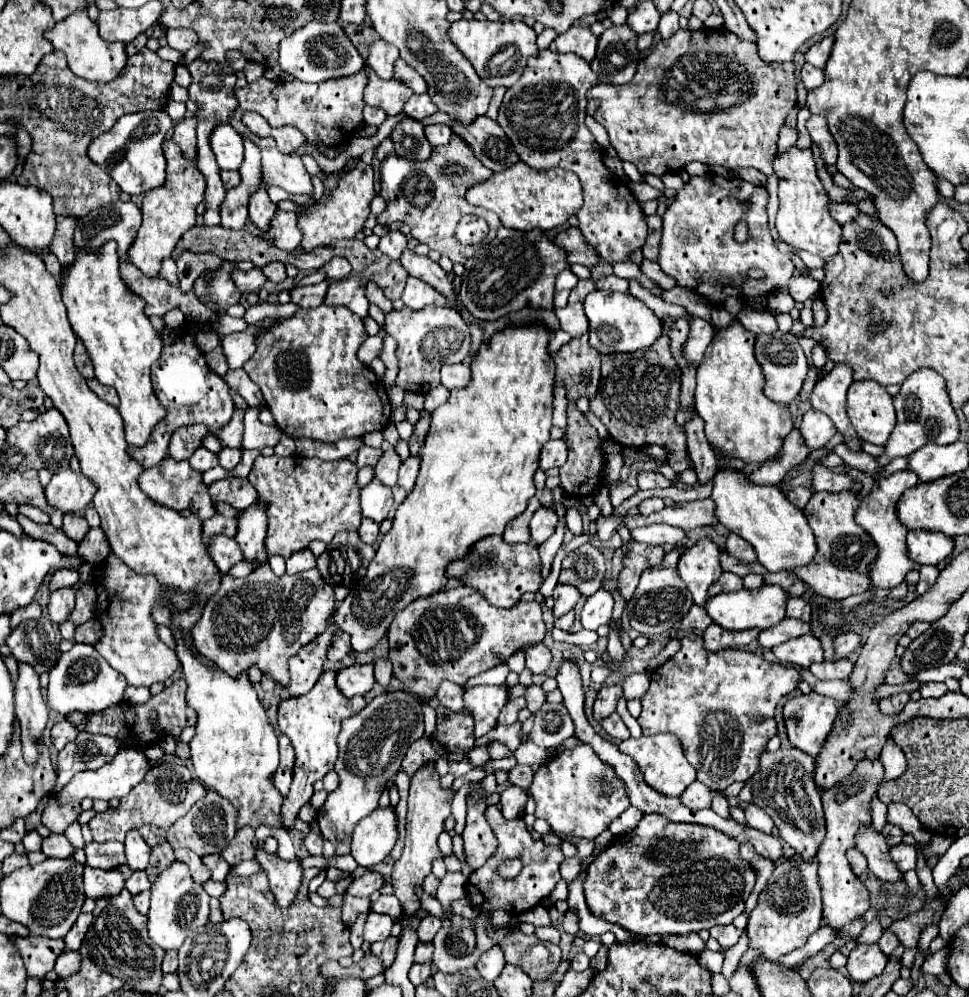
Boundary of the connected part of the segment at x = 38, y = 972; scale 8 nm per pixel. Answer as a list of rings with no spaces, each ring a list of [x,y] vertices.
[[[11,937],[11,943],[21,953],[27,975],[43,979],[45,973],[49,973],[55,965],[57,955],[65,949],[63,939],[43,939],[43,937]]]

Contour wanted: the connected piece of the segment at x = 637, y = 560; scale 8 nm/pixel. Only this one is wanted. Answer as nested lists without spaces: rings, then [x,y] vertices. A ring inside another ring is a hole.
[[[629,541],[627,553],[623,555],[623,569],[619,573],[619,591],[625,599],[631,599],[639,577],[645,569],[655,567],[663,559],[663,547],[661,545],[645,545],[639,541]]]

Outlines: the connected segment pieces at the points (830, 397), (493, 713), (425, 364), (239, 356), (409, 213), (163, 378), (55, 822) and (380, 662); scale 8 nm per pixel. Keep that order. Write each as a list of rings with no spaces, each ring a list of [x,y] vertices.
[[[835,363],[835,367],[823,379],[817,381],[811,395],[811,405],[813,409],[825,411],[825,415],[831,417],[837,431],[845,435],[845,445],[849,445],[851,449],[861,449],[859,437],[845,413],[845,395],[851,383],[853,383],[851,367],[847,367],[845,363]]]
[[[505,683],[475,685],[465,689],[463,701],[475,719],[475,737],[479,739],[497,725],[497,717],[509,701],[509,687]]]
[[[427,305],[419,311],[403,307],[399,311],[389,311],[385,315],[383,329],[397,341],[397,359],[399,359],[399,375],[397,385],[405,391],[429,393],[433,387],[441,385],[439,369],[443,363],[463,363],[469,355],[471,335],[469,327],[463,321],[459,311],[451,307],[435,307]]]
[[[265,319],[265,321],[259,321],[255,325],[249,325],[241,333],[229,333],[227,337],[223,337],[219,341],[219,345],[223,349],[223,355],[227,359],[229,369],[241,369],[245,365],[245,361],[255,353],[255,339],[257,339],[259,329],[267,329],[275,323],[277,321]]]
[[[453,135],[447,145],[433,147],[433,153],[427,161],[417,163],[391,155],[381,163],[381,197],[387,201],[387,207],[377,217],[377,223],[387,227],[393,223],[405,223],[411,229],[413,239],[425,243],[429,249],[441,255],[447,255],[453,263],[465,263],[475,249],[461,245],[455,239],[459,219],[467,213],[483,215],[487,221],[493,221],[493,235],[501,225],[499,217],[493,217],[493,213],[473,207],[465,201],[465,191],[477,183],[483,183],[491,175],[493,171],[475,159],[471,147],[467,147],[467,141],[463,141],[461,135]]]
[[[181,335],[173,345],[165,345],[161,357],[151,367],[151,379],[153,379],[153,389],[155,389],[159,403],[167,409],[167,417],[155,425],[151,439],[145,447],[141,447],[141,449],[129,447],[129,453],[145,469],[155,467],[159,461],[163,461],[167,457],[169,439],[171,439],[173,431],[179,429],[181,425],[203,423],[215,431],[215,429],[227,425],[235,411],[227,383],[209,369],[203,353],[197,349],[191,335]]]
[[[49,797],[49,803],[45,807],[43,813],[43,825],[51,831],[51,833],[65,833],[65,829],[77,821],[77,817],[81,815],[81,805],[73,803],[73,805],[63,805],[59,807],[57,797]]]
[[[375,659],[375,681],[387,689],[393,677],[393,667],[389,659]]]

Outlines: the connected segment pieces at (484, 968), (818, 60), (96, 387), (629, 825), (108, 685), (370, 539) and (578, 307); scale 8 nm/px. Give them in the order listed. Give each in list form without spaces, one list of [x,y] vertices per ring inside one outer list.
[[[491,947],[491,949],[487,949],[481,957],[479,957],[479,961],[477,961],[477,969],[479,969],[479,973],[483,975],[483,979],[487,979],[487,981],[495,981],[499,975],[501,975],[501,971],[503,971],[503,967],[505,967],[505,957],[503,957],[503,951],[501,951],[501,947]]]
[[[829,35],[829,37],[823,37],[819,43],[813,43],[809,47],[809,51],[805,53],[805,61],[811,63],[811,65],[815,65],[815,67],[819,67],[819,69],[823,69],[825,63],[827,63],[827,59],[829,59],[833,41],[835,41],[835,37]]]
[[[87,379],[87,385],[89,385],[89,389],[91,389],[99,399],[107,401],[107,403],[109,403],[109,405],[113,405],[113,407],[117,407],[117,405],[119,405],[119,397],[115,395],[115,389],[113,389],[113,387],[101,385],[97,379]]]
[[[629,807],[627,811],[623,811],[623,815],[617,821],[613,821],[609,825],[609,831],[615,837],[623,835],[623,833],[629,833],[629,831],[633,831],[637,827],[637,823],[639,823],[641,817],[643,817],[643,811],[637,811],[637,807]]]
[[[75,643],[71,651],[61,653],[55,667],[49,673],[49,693],[47,703],[49,707],[67,717],[75,711],[81,713],[99,713],[111,707],[113,703],[119,703],[123,699],[123,691],[127,687],[127,681],[123,675],[119,675],[99,653],[93,645]]]
[[[363,519],[359,527],[359,537],[363,543],[375,543],[375,539],[379,537],[379,525],[373,519]]]
[[[593,279],[579,281],[577,287],[569,295],[567,307],[565,309],[555,309],[555,313],[559,317],[559,323],[561,323],[561,329],[567,331],[571,337],[581,337],[589,331],[589,321],[587,321],[585,311],[583,311],[583,301],[585,301],[587,293],[591,293],[595,287],[597,285],[595,285]]]

